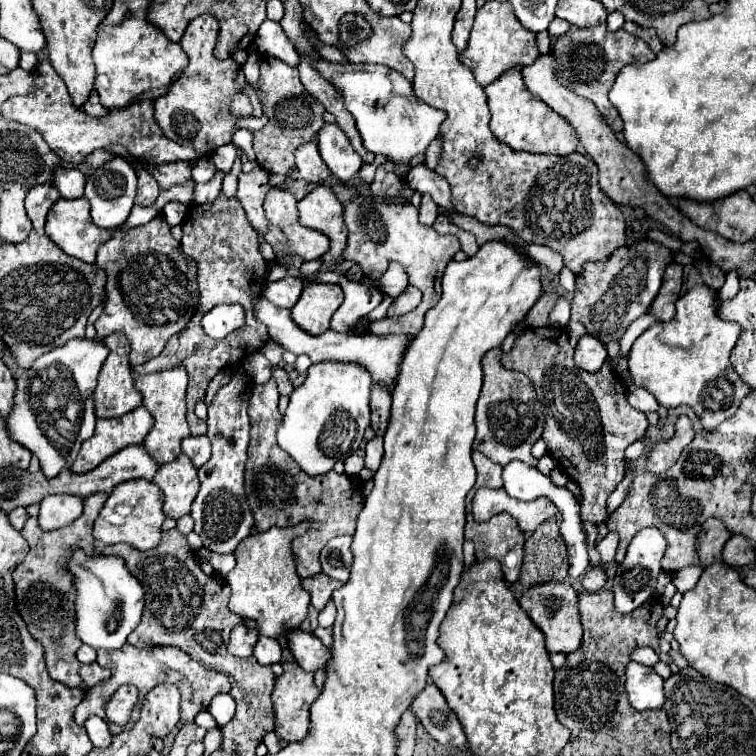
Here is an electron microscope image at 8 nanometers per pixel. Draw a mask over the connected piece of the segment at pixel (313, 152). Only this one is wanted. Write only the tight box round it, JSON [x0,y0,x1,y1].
[295,140,329,184]

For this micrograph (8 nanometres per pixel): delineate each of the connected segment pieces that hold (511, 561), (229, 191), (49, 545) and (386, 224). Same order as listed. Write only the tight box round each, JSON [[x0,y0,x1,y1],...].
[[465,505,525,584],[223,147,243,198],[13,494,107,690],[343,196,461,336]]

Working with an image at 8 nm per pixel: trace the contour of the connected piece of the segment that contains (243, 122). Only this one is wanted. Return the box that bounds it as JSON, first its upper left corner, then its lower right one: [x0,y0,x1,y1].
[237,116,267,130]

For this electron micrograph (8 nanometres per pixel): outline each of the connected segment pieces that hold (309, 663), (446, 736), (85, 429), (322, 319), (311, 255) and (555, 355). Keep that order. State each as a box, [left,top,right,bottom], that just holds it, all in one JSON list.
[[287,630,331,672],[411,684,467,748],[5,340,109,478],[291,284,343,334],[263,188,329,260],[501,328,649,524]]

